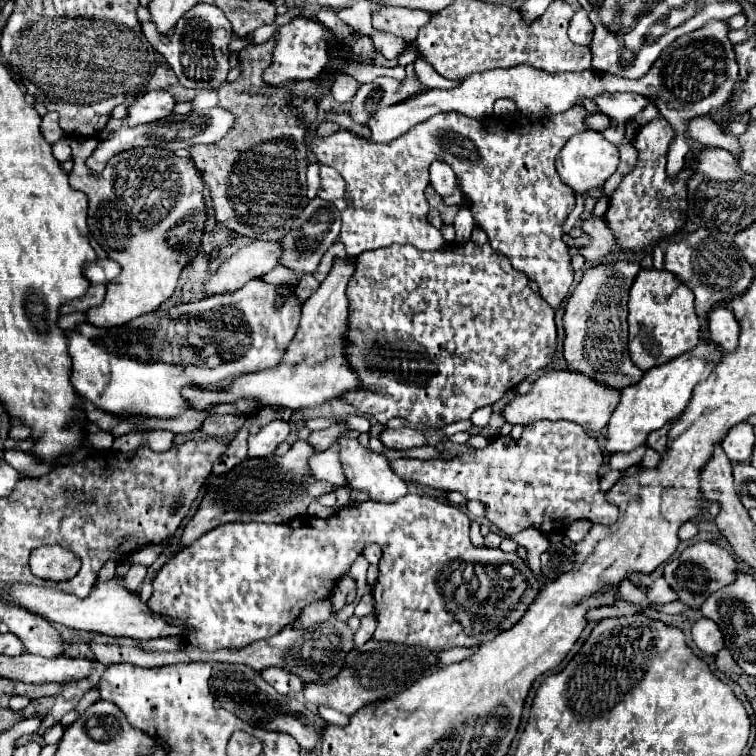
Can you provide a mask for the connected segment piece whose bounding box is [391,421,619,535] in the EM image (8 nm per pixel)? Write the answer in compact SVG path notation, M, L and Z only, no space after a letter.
M537 421L527 427L519 441L513 441L509 435L491 437L491 443L485 449L475 453L460 454L452 459L395 459L391 461L393 471L409 481L417 481L439 491L456 491L467 499L477 499L487 509L487 519L507 535L519 533L527 527L535 527L541 533L565 533L573 521L587 519L599 525L613 525L619 517L619 509L607 501L605 493L599 489L599 473L603 465L603 455L599 443L585 433L583 427L575 423L549 423Z

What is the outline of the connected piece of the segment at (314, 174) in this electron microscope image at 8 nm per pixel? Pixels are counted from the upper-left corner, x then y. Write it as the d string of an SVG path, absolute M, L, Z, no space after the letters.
M311 162L307 167L306 172L308 190L308 199L314 199L317 196L317 191L319 188L320 177L319 177L319 162Z

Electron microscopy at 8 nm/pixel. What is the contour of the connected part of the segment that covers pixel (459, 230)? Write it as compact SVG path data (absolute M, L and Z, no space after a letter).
M462 208L453 221L456 232L456 241L463 243L471 239L472 231L475 228L475 221L469 209Z

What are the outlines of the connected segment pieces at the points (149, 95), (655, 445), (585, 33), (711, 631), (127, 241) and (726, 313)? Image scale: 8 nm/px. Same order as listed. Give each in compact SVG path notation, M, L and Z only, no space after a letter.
M145 91L133 99L129 105L129 113L125 117L127 127L135 127L141 123L153 123L171 115L175 99L169 91Z
M667 423L661 431L653 431L653 435L649 435L647 445L659 453L665 453L665 445L667 445L667 431L669 431L671 423Z
M577 9L573 19L571 19L571 25L569 25L569 39L575 45L589 47L591 45L591 37L593 37L593 25L591 25L591 21L587 17L587 11L585 9Z
M699 619L693 629L691 629L691 635L693 635L693 643L707 655L715 655L719 649L723 649L723 637L721 637L721 631L717 631L717 625L709 619Z
M85 137L71 139L73 171L69 173L69 185L75 191L87 195L89 231L93 239L103 247L107 257L121 265L119 277L107 283L107 293L103 303L89 309L85 317L91 325L109 329L109 327L125 325L131 319L141 317L145 313L157 311L159 305L173 295L181 269L195 257L199 239L203 237L203 225L205 225L203 179L191 159L181 159L175 157L171 151L153 149L153 147L123 151L121 155L117 155L117 159L111 159L111 163L105 167L101 175L93 175L91 169L85 165L85 147L89 147L89 139Z
M717 305L709 313L709 339L717 343L723 351L733 351L737 347L739 323L733 313L723 305Z

